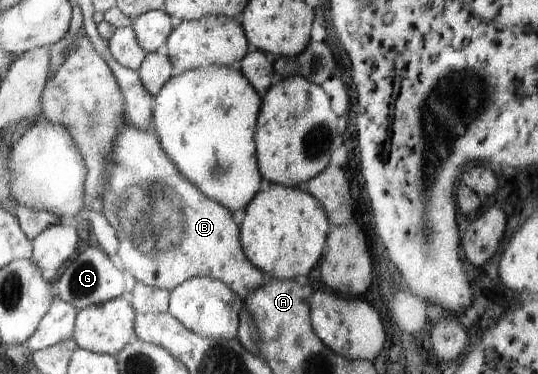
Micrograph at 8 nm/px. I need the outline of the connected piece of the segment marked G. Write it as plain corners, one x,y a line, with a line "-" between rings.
87,247
67,265
54,284
54,294
65,303
70,303
77,311
88,305
105,303
117,297
127,296
125,285
128,276
111,262
109,256
100,247

